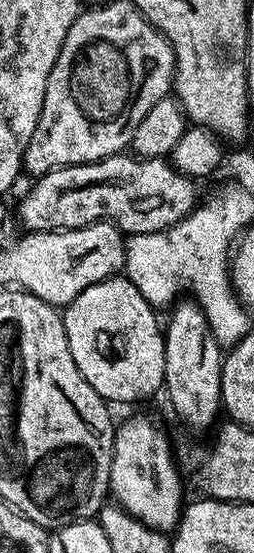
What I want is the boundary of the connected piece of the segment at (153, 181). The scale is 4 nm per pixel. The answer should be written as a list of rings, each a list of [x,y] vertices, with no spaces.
[[[137,155],[105,157],[99,161],[93,161],[92,163],[80,163],[79,165],[69,165],[68,167],[53,169],[52,171],[48,171],[44,176],[37,178],[37,180],[31,184],[28,195],[24,195],[17,202],[18,221],[23,225],[23,230],[31,233],[56,232],[60,229],[83,229],[97,221],[111,221],[117,229],[121,229],[123,234],[126,235],[133,235],[136,233],[159,233],[162,229],[170,229],[176,222],[180,219],[184,219],[192,210],[194,210],[196,204],[196,198],[194,198],[194,185],[195,182],[187,177],[183,170],[175,169],[169,160],[160,157],[140,157]]]

